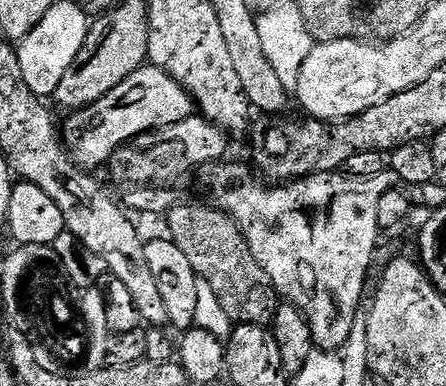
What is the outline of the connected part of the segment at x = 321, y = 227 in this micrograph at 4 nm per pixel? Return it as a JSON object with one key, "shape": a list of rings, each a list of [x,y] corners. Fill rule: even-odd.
{"shape":[[[227,162],[199,167],[195,177],[197,176],[196,182],[200,185],[201,192],[204,193],[203,201],[207,205],[213,206],[216,210],[229,214],[235,220],[236,226],[246,240],[246,244],[250,244],[250,252],[254,252],[254,260],[258,260],[258,264],[262,264],[262,272],[266,272],[266,276],[270,276],[272,286],[275,288],[277,295],[285,303],[298,307],[306,316],[306,320],[310,324],[313,343],[321,350],[339,351],[350,336],[356,314],[362,310],[360,301],[364,298],[364,285],[368,282],[368,269],[371,268],[372,261],[376,258],[376,241],[382,237],[382,231],[378,224],[378,200],[382,200],[382,196],[387,190],[397,189],[398,179],[396,173],[390,168],[385,168],[381,174],[375,174],[369,178],[354,178],[347,172],[309,174],[306,178],[298,178],[287,184],[265,184],[254,173],[251,165],[248,165],[248,167],[243,166],[240,162]]]}

